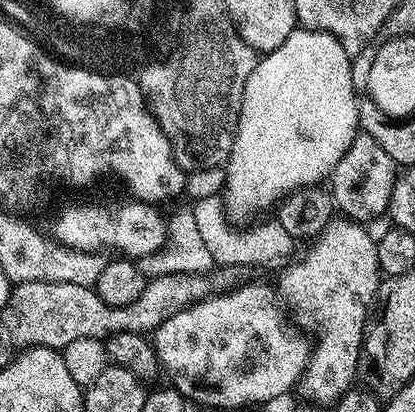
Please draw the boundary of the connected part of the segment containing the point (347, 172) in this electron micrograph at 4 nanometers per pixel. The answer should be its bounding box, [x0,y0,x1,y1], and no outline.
[326,131,397,222]

